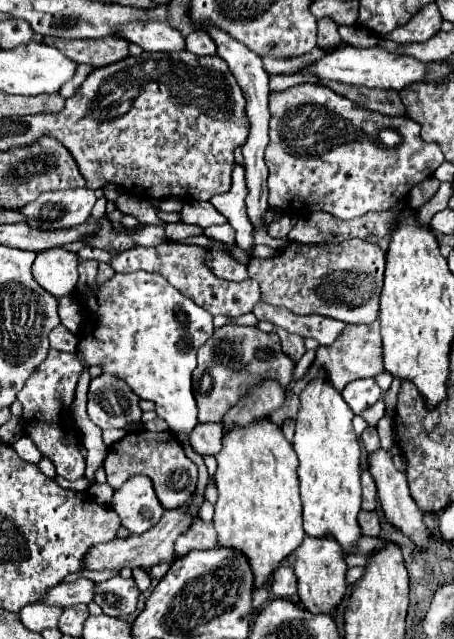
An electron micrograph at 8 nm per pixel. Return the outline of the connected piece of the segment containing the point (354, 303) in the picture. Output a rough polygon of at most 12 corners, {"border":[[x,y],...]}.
{"border":[[370,241],[252,259],[262,301],[372,323],[386,255]]}

